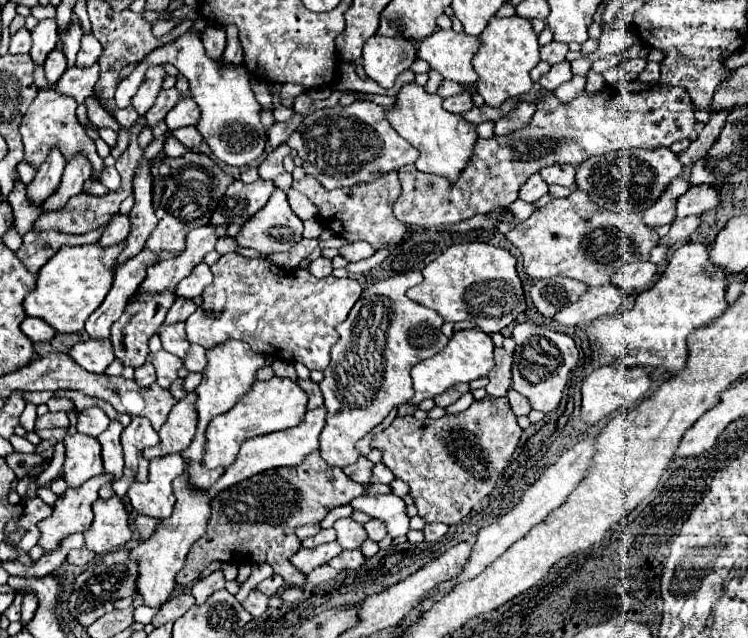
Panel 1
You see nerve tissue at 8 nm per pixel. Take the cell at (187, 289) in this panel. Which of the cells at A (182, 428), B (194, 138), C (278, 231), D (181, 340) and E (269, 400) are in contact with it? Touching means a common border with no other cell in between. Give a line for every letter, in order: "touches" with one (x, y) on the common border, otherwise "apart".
A: apart
B: apart
C: apart
D: apart
E: apart

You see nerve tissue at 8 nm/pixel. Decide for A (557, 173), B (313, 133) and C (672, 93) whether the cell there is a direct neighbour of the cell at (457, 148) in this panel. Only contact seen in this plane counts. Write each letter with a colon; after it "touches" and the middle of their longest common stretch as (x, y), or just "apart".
A: apart
B: touches (401, 135)
C: touches (447, 177)

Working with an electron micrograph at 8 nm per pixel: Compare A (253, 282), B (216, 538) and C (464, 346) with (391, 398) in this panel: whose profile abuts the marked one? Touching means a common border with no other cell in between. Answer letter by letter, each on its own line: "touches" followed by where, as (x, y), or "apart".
A: touches (338, 332)
B: touches (326, 462)
C: touches (419, 362)

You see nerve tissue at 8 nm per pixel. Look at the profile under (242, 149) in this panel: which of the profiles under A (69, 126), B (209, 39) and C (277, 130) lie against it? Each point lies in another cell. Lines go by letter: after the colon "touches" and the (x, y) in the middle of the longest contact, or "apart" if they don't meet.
A: apart
B: touches (205, 51)
C: touches (266, 138)

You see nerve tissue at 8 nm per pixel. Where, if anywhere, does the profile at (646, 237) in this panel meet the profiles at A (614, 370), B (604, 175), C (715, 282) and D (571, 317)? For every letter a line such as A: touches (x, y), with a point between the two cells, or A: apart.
A: apart
B: touches (604, 208)
C: apart
D: touches (599, 285)

